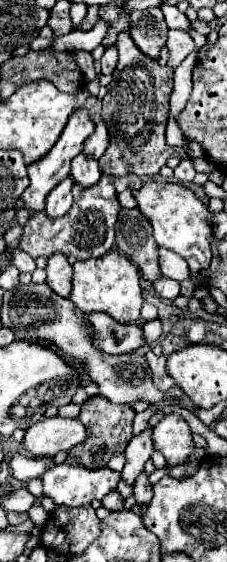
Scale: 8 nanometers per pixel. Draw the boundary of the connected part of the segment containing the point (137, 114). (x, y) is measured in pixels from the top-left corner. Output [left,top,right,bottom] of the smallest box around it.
[99,32,187,176]

